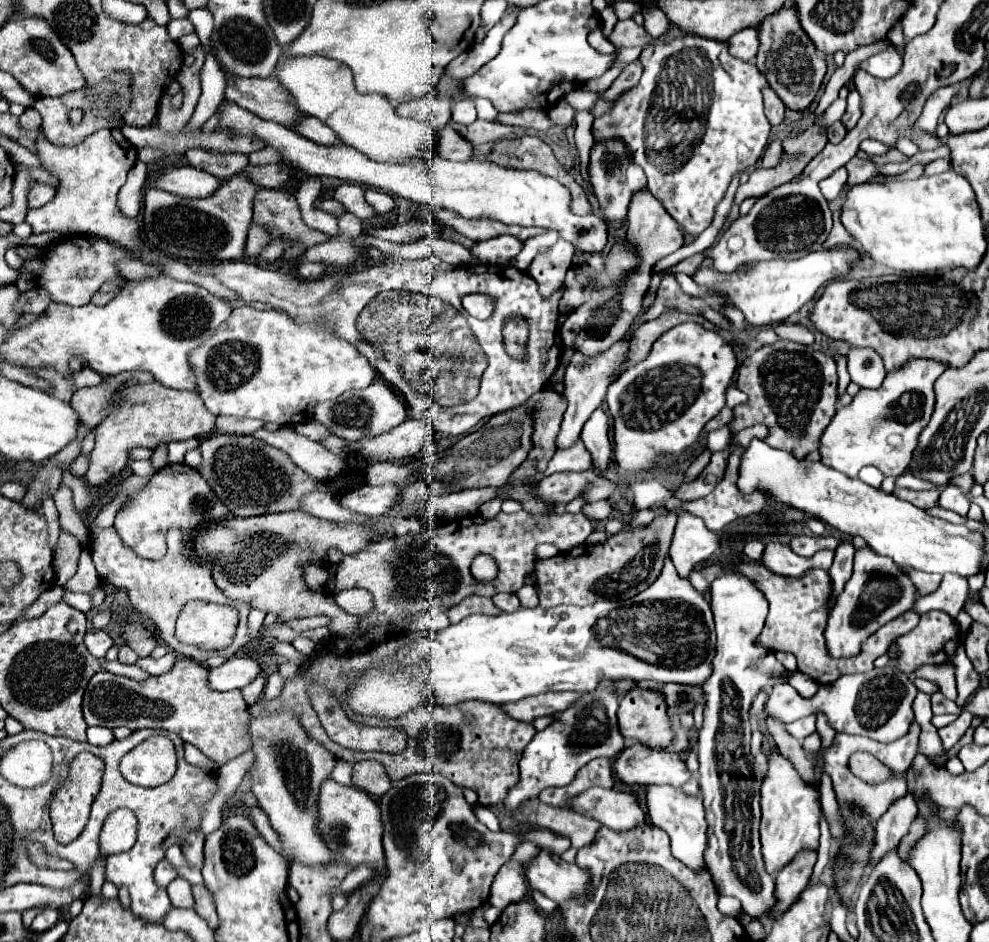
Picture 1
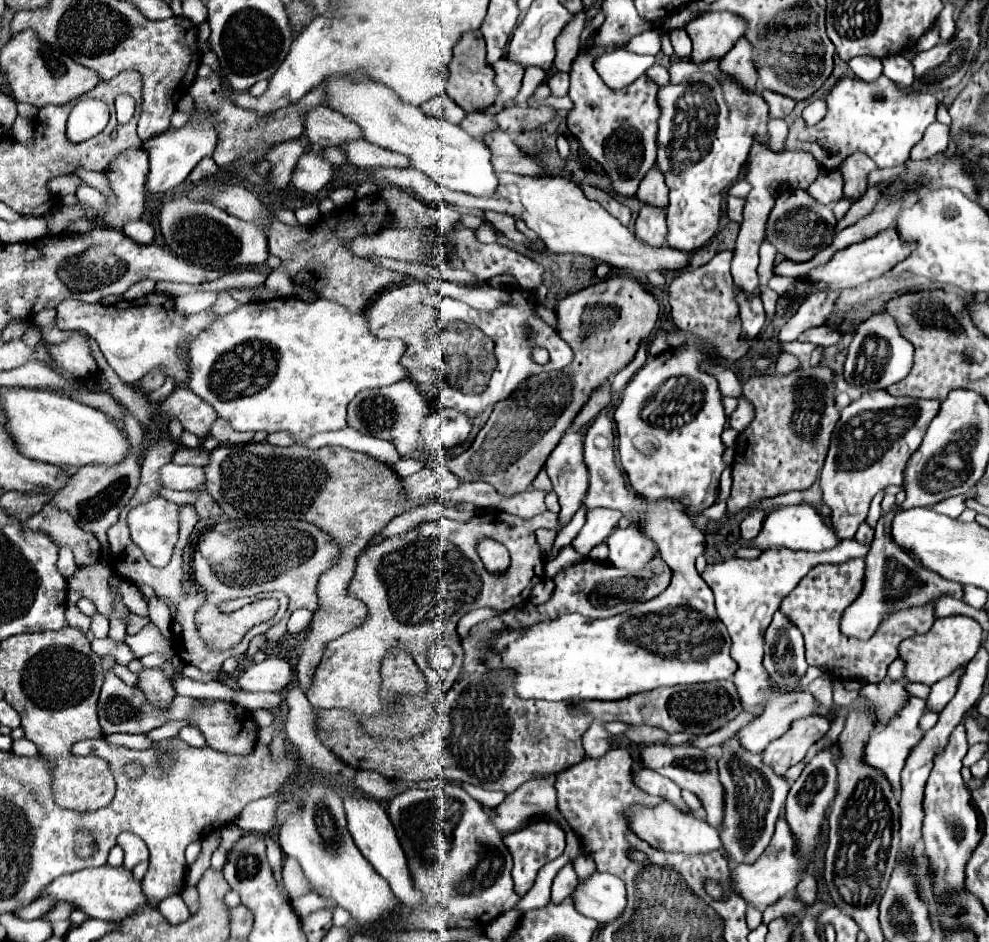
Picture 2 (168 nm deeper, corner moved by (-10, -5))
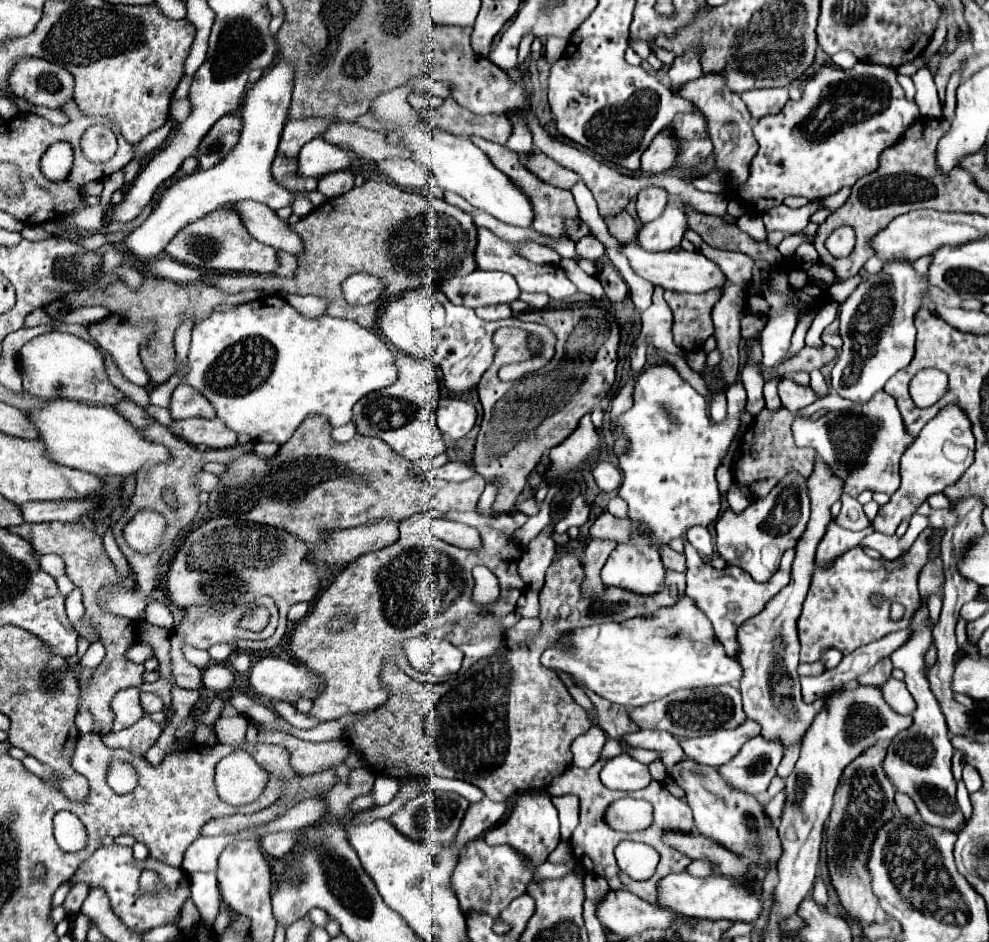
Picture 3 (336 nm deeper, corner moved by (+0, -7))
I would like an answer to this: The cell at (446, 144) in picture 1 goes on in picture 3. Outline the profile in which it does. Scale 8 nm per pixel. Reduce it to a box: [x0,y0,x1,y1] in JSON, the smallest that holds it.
[521,150,579,188]

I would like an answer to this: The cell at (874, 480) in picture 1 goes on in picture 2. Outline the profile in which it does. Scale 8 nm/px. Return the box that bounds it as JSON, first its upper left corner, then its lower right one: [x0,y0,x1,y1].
[867,492,883,526]

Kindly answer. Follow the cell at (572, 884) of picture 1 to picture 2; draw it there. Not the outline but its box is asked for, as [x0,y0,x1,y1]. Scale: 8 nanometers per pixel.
[573,872,627,924]

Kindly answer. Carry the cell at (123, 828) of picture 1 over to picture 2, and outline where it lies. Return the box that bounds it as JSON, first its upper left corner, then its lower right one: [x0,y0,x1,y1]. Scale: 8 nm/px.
[117,832,149,868]

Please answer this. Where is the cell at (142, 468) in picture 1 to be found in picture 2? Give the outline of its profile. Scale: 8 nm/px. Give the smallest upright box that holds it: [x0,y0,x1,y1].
[161,464,207,490]

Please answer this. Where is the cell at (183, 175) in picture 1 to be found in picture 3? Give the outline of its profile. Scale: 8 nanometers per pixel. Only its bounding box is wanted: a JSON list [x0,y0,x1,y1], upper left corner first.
[235,200,301,254]

